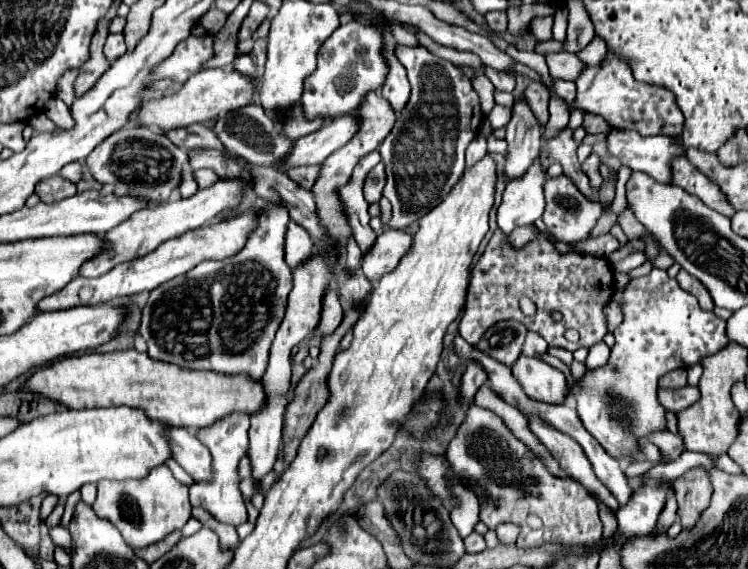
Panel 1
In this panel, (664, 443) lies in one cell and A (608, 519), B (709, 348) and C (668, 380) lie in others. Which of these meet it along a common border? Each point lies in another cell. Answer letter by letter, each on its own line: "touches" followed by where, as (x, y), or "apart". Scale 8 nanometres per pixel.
A: apart
B: touches (654, 433)
C: apart

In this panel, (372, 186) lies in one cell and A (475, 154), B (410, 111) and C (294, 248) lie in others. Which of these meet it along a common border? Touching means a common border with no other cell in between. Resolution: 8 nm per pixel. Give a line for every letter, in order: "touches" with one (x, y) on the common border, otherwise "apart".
A: apart
B: touches (385, 176)
C: apart

